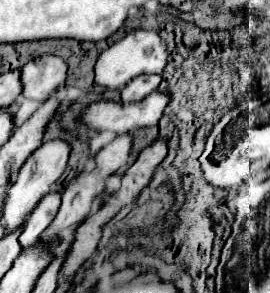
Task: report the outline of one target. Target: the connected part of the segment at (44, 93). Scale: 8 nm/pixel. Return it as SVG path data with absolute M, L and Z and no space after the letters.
M40 55L22 67L22 95L36 101L46 101L52 91L66 81L66 63L56 55Z

